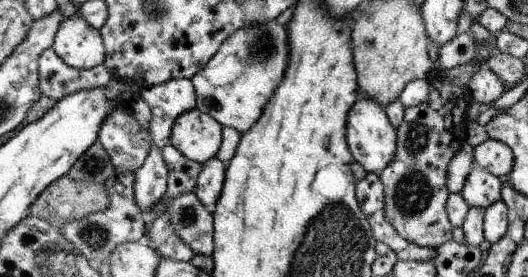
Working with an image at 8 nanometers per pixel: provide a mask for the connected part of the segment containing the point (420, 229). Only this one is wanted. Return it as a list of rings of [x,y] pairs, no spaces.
[[[473,22],[470,32],[475,37],[475,43],[479,47],[477,51],[477,61],[460,65],[441,73],[432,72],[427,79],[432,84],[432,90],[427,100],[417,106],[404,108],[404,120],[399,127],[396,127],[396,157],[387,168],[378,176],[383,183],[385,193],[385,217],[393,225],[395,231],[399,233],[405,241],[418,245],[422,248],[439,248],[445,245],[446,241],[453,241],[454,225],[452,219],[448,217],[447,203],[452,193],[447,189],[447,171],[449,162],[457,150],[465,145],[467,137],[467,127],[469,127],[469,109],[473,107],[473,97],[470,96],[469,80],[476,75],[481,66],[485,65],[483,59],[492,54],[488,49],[492,47],[492,34],[481,23]]]

